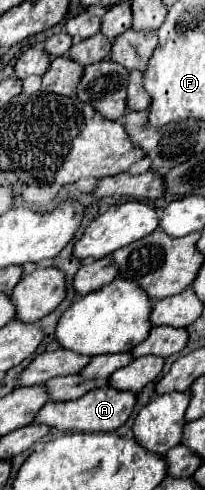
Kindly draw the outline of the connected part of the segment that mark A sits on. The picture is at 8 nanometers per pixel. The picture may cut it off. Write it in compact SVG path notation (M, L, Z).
M104 387L104 389L94 389L74 401L56 401L56 403L44 405L34 423L44 423L60 431L88 431L88 433L116 431L130 419L134 405L136 405L136 393L120 391L114 387Z

